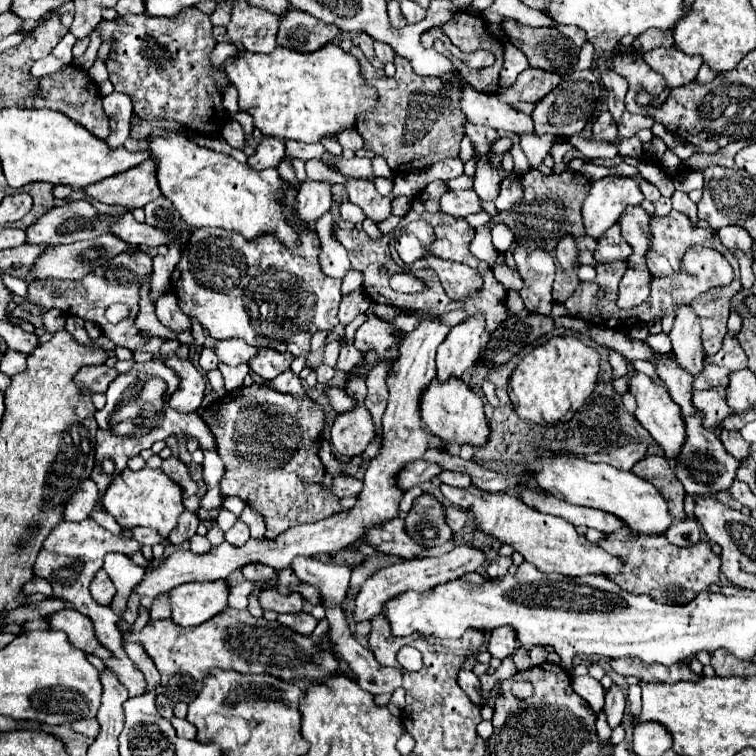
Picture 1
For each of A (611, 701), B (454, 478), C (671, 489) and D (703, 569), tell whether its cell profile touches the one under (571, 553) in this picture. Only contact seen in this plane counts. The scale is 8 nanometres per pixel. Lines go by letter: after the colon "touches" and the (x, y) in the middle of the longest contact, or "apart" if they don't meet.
A: apart
B: touches (455, 485)
C: apart
D: touches (614, 555)

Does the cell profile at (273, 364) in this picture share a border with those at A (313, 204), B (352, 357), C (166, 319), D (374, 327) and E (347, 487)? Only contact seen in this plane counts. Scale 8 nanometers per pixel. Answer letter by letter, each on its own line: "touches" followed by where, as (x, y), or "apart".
A: apart
B: apart
C: apart
D: apart
E: apart

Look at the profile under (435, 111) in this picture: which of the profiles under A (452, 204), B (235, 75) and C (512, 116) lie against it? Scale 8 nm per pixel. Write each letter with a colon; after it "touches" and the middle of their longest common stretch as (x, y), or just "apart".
A: apart
B: touches (367, 84)
C: touches (460, 108)

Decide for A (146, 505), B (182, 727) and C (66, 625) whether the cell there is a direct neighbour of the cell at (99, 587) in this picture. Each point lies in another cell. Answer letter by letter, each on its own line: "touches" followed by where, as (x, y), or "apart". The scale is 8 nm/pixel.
A: apart
B: apart
C: apart

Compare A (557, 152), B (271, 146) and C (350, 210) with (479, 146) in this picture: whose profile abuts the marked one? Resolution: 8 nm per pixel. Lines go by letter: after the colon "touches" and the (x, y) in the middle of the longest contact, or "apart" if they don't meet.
A: apart
B: apart
C: apart

